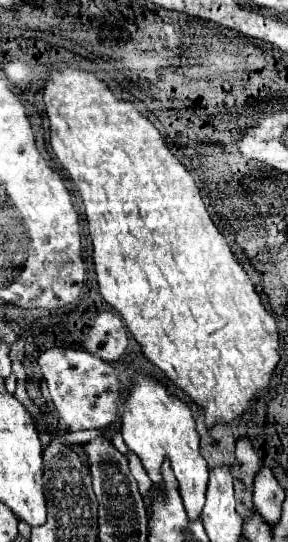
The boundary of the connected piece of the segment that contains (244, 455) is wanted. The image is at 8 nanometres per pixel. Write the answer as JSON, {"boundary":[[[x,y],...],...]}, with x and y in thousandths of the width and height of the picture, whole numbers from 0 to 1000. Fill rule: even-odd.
{"boundary":[[[858,808],[823,812],[823,827],[816,827],[816,860],[802,867],[809,886],[816,886],[816,923],[823,923],[823,945],[844,959],[865,959],[865,952],[885,945],[878,934],[878,915],[872,915],[872,900],[878,900],[878,882],[885,871],[899,871],[906,863],[906,849],[885,838],[872,815]]]}

